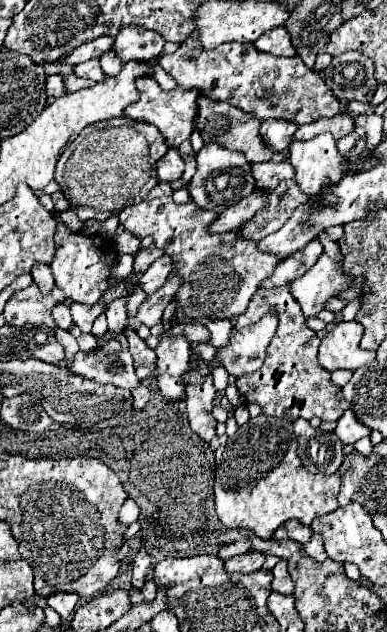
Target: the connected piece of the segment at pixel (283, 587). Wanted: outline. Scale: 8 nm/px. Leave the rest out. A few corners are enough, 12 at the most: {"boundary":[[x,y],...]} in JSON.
{"boundary":[[280,560],[272,574],[272,590],[292,594],[294,582],[286,570],[286,560]]}

